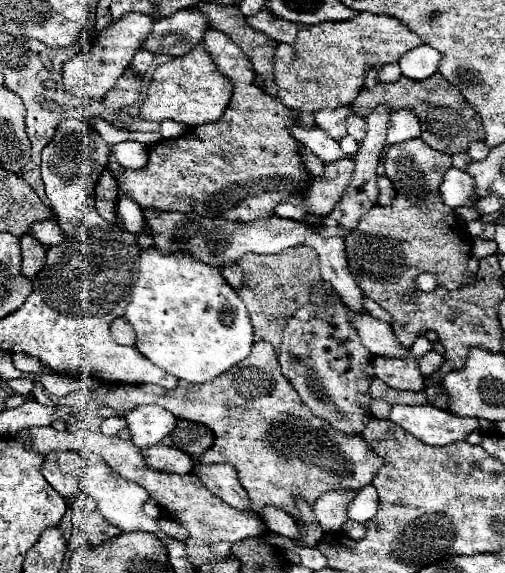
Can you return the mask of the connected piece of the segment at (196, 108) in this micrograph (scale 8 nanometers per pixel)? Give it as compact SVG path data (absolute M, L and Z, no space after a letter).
M200 42L188 54L172 58L170 62L156 68L148 86L148 96L140 106L138 118L154 122L176 120L186 126L216 122L224 114L232 98L232 88L234 88L232 80L216 70L210 54L204 48L204 42Z

